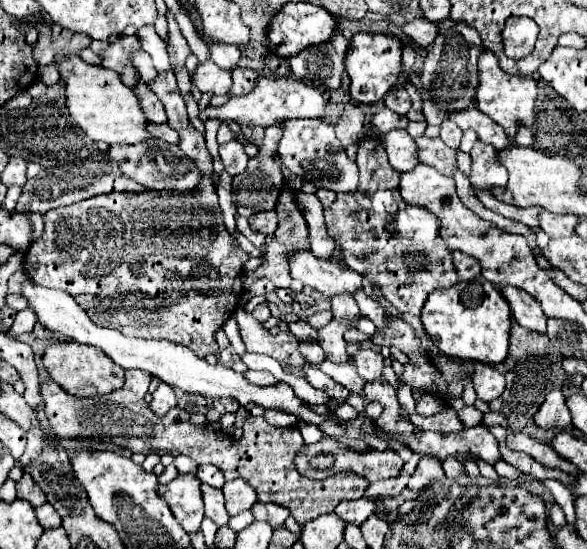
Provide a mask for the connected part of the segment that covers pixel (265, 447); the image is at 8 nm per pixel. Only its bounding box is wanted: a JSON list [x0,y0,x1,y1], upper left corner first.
[41,369,369,525]

